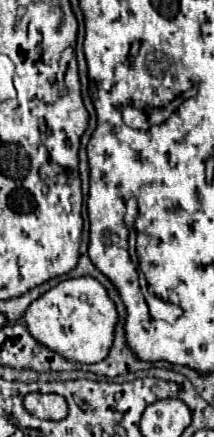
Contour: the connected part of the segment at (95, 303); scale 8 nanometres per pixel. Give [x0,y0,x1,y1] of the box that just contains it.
[21,276,117,364]

